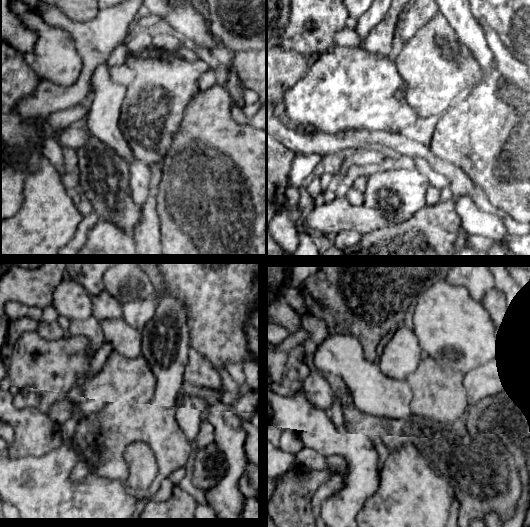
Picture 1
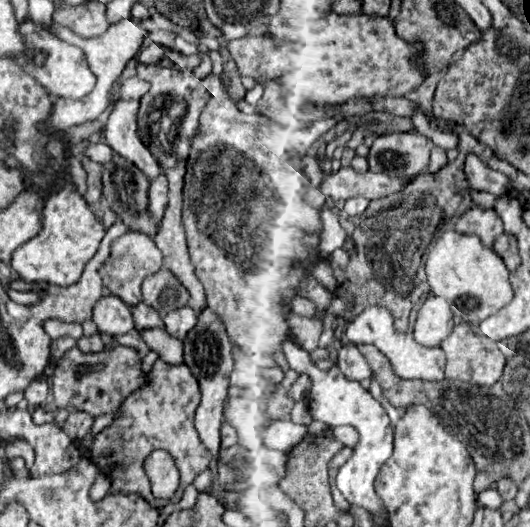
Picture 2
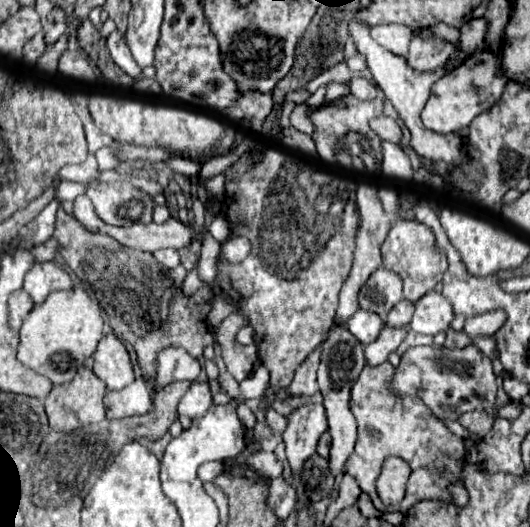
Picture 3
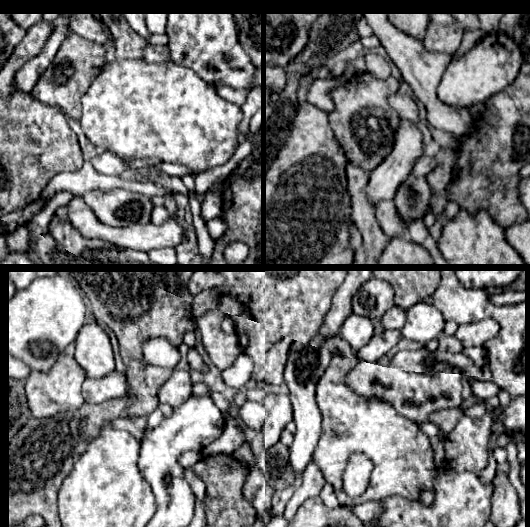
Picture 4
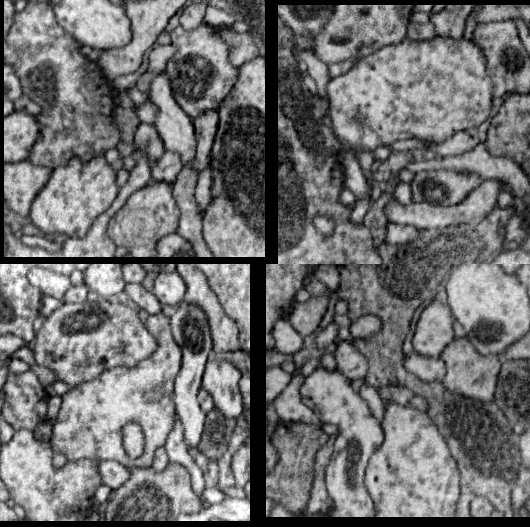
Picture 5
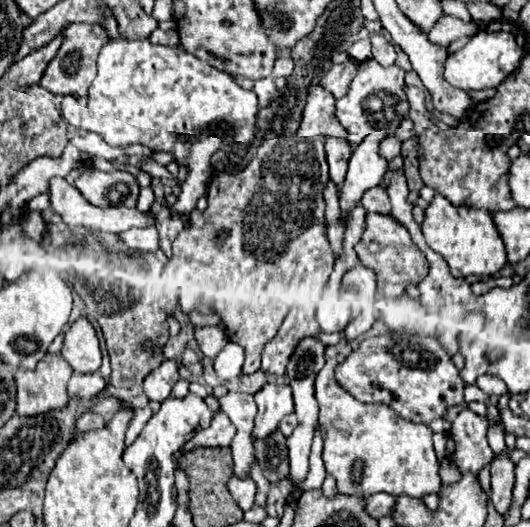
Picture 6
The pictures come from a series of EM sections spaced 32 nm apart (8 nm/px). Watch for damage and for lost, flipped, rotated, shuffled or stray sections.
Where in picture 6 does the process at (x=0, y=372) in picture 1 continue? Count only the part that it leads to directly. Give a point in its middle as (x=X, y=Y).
(x=488, y=383)

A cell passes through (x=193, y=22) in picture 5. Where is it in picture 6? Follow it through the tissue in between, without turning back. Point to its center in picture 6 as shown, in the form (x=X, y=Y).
(x=382, y=50)

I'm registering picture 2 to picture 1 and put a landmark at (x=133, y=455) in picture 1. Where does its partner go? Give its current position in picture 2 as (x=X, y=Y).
(x=155, y=464)

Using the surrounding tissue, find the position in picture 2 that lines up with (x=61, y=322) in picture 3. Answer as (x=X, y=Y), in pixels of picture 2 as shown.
(x=465, y=266)

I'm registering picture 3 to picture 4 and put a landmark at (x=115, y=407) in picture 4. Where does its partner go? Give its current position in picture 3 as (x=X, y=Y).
(x=135, y=421)

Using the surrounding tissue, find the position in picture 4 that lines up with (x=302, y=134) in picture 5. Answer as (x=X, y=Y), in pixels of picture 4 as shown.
(x=270, y=164)

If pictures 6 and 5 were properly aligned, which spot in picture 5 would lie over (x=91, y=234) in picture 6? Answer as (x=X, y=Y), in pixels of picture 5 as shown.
(x=453, y=232)

